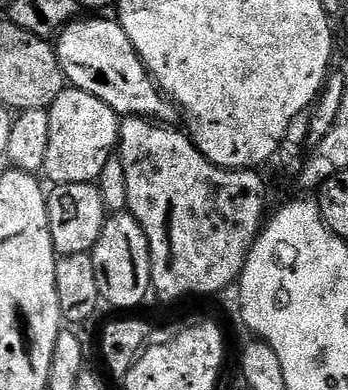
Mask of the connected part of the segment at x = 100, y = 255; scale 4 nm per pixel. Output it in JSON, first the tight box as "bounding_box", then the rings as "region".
{"bounding_box":[91,212,151,312],"region":[[[128,212],[110,213],[106,217],[105,225],[102,228],[98,242],[95,243],[91,251],[91,257],[95,264],[95,280],[99,284],[99,292],[102,299],[113,306],[118,306],[121,312],[133,312],[137,305],[151,294],[150,278],[151,256],[149,255],[148,238],[144,234],[143,228],[137,223],[135,216]]]}

